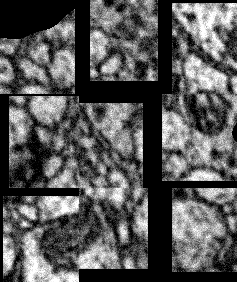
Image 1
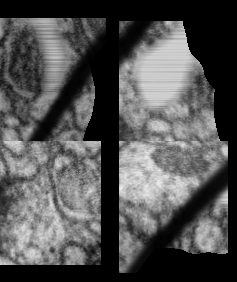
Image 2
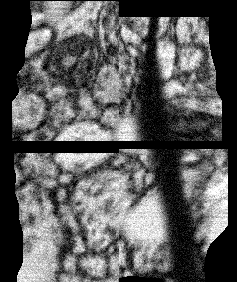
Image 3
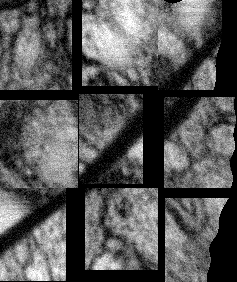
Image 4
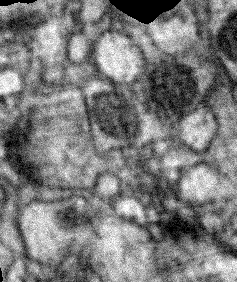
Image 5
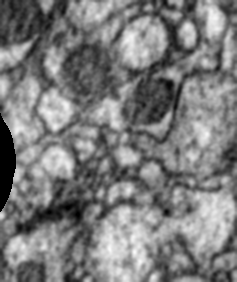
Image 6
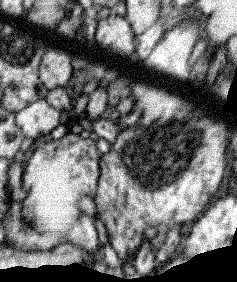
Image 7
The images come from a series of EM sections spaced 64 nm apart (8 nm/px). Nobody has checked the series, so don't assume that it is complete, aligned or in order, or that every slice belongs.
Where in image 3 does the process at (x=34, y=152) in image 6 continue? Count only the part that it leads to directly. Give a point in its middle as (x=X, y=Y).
(x=113, y=117)

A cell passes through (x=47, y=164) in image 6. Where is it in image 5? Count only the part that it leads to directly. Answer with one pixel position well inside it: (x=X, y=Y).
(x=202, y=184)

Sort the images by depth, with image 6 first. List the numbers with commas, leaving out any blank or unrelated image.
6, 5, 2, 4, 7, 3, 1

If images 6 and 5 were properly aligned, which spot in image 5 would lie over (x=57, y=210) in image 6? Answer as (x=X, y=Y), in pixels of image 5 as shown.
(x=196, y=231)

